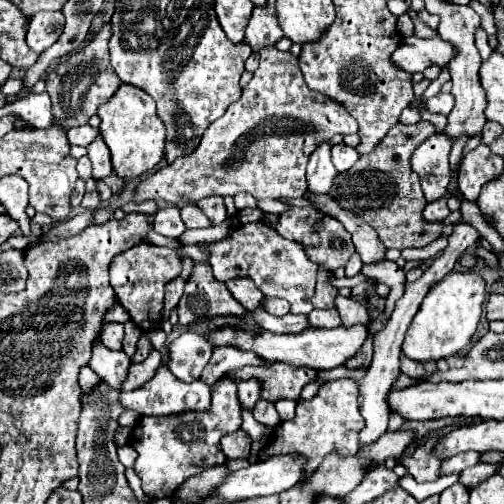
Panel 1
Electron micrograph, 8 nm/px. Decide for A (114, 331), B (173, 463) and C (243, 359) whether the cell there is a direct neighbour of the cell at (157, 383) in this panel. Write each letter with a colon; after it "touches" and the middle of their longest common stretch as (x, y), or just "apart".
A: apart
B: touches (185, 411)
C: touches (204, 382)

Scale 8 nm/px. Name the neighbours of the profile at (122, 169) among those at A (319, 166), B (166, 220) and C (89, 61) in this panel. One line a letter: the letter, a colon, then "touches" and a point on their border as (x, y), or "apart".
A: apart
B: apart
C: touches (108, 98)

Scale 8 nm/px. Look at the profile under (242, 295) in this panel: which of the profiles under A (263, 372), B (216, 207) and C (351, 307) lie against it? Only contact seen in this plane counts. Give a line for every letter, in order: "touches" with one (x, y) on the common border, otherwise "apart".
A: apart
B: apart
C: apart

